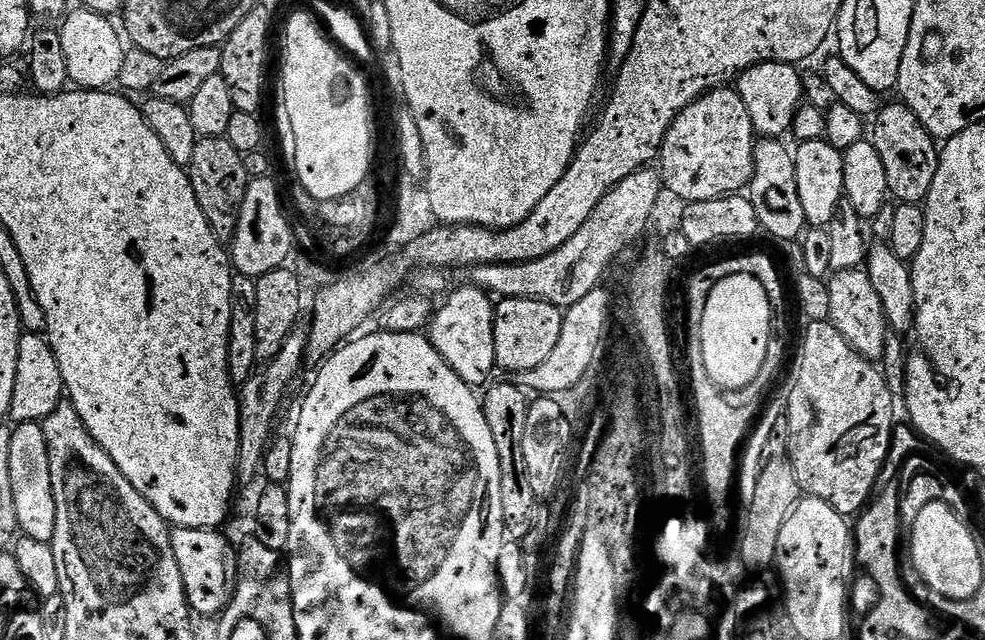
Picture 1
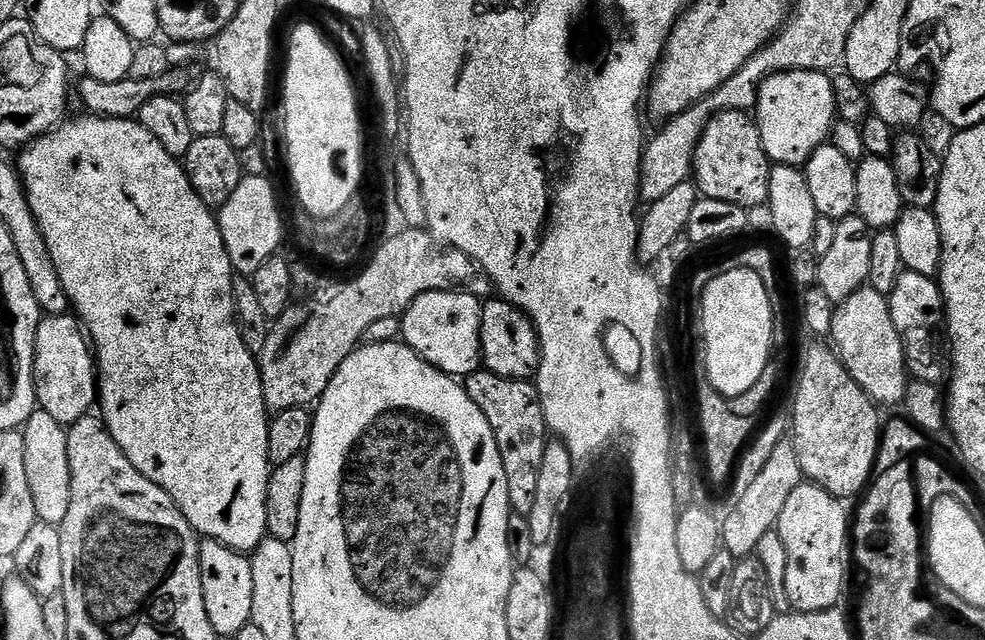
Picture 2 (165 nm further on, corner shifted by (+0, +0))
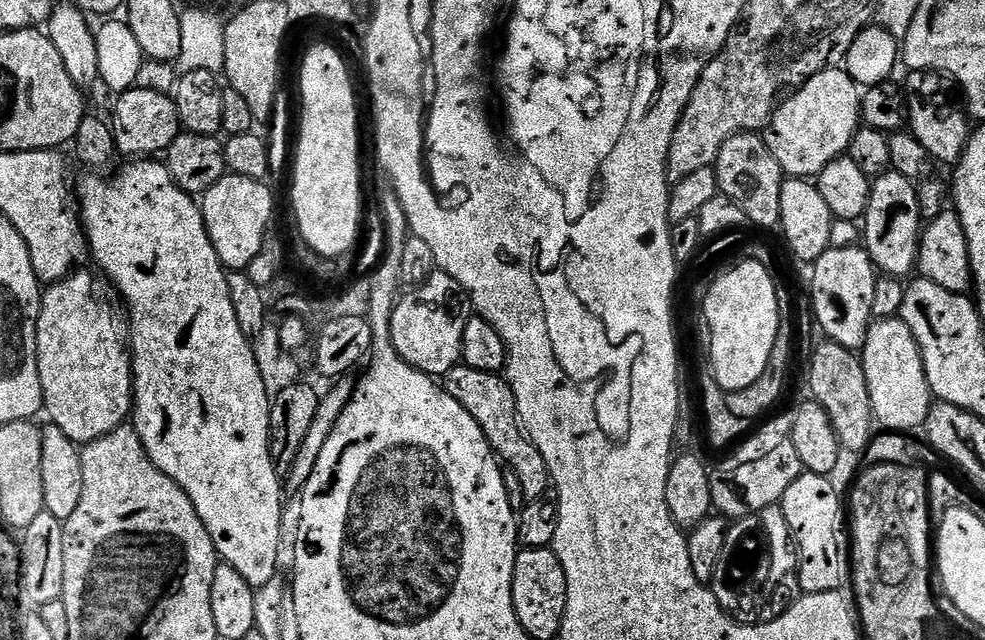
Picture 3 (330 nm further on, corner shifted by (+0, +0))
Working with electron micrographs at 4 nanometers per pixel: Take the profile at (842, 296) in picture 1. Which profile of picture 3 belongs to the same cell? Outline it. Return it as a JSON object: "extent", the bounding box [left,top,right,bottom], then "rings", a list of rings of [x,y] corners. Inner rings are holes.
{"extent":[862,318,934,434],"rings":[[[899,318],[876,320],[869,324],[862,347],[862,361],[875,423],[889,432],[912,434],[923,429],[934,397],[926,378],[920,347],[914,334],[910,334],[910,326]]]}

